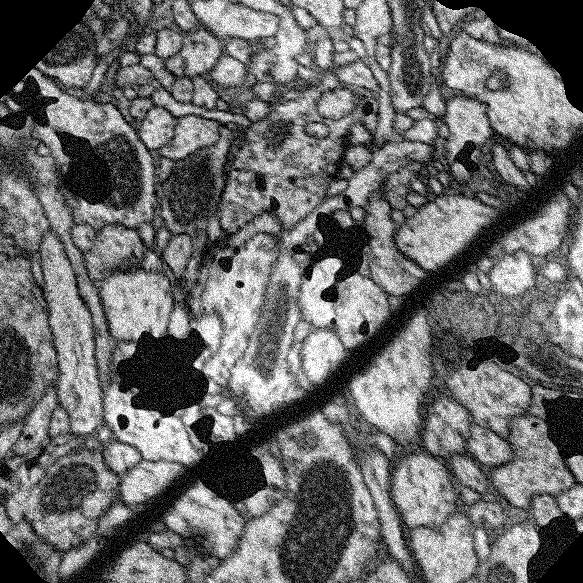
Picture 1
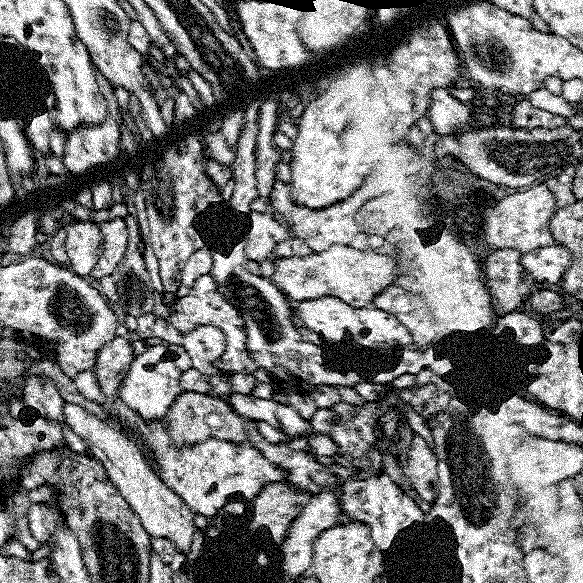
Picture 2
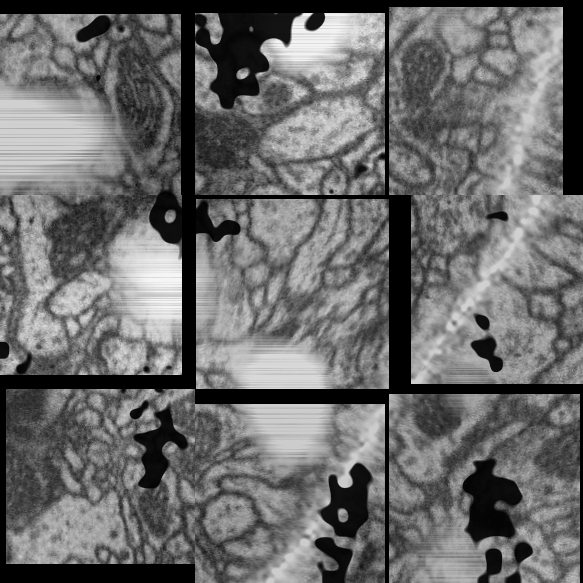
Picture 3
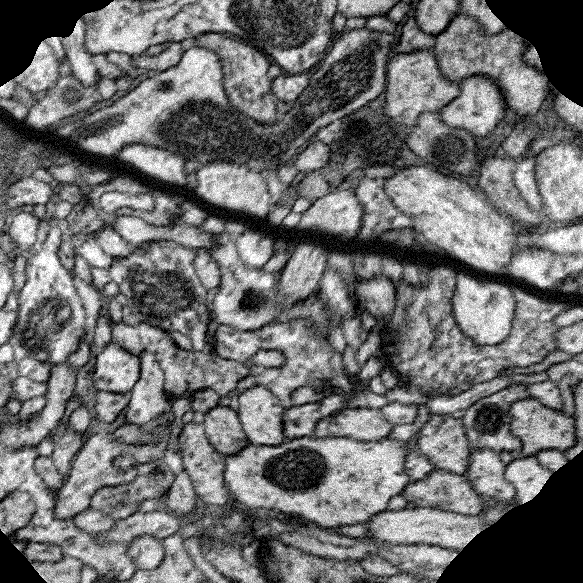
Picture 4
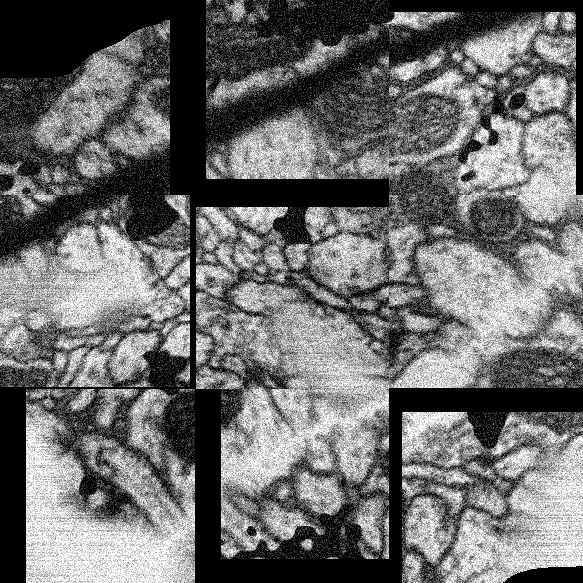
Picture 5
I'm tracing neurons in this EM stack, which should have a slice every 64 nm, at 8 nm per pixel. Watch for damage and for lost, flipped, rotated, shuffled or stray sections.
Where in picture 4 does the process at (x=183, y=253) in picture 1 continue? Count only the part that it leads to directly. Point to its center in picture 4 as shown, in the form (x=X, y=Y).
(x=203, y=402)

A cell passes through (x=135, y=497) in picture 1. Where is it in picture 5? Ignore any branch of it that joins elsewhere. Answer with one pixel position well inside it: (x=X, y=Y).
(x=354, y=455)

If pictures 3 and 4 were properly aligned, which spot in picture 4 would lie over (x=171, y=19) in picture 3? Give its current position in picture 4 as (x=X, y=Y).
(x=449, y=34)

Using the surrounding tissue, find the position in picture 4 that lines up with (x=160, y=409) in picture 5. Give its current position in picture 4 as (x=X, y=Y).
(x=256, y=472)

